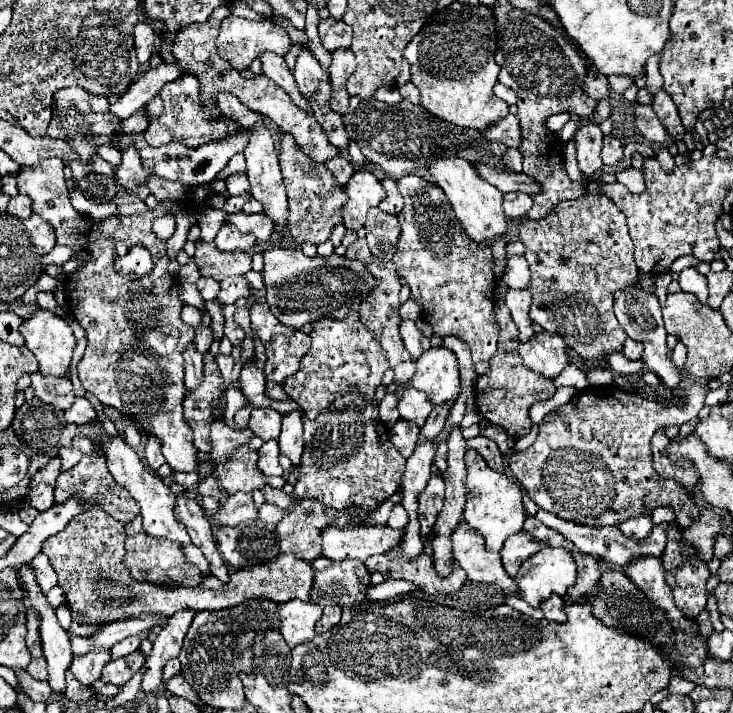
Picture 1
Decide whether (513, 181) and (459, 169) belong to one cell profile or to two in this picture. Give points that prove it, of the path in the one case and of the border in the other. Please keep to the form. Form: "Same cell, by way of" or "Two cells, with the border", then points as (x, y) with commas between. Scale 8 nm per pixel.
Two cells, with the border (474, 166), (482, 179), (485, 179), (486, 181), (488, 181), (488, 183), (491, 183), (492, 185), (494, 185), (494, 187), (497, 187), (503, 194)

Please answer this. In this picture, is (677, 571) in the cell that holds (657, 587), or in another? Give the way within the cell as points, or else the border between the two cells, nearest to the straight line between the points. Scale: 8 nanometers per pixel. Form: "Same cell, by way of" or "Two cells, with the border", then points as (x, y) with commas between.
Two cells, with the border (660, 558), (667, 573), (666, 581), (673, 591), (676, 607), (687, 618), (695, 618)

